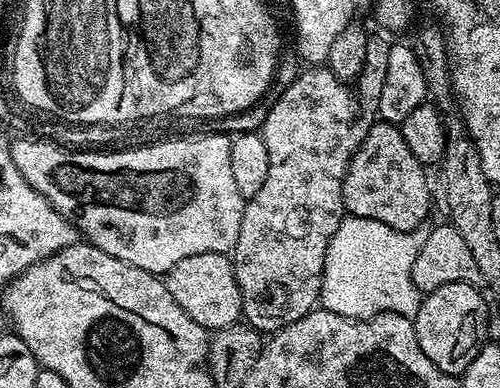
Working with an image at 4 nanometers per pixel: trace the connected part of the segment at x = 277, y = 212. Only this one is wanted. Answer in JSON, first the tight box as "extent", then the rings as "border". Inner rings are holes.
{"extent":[230,68,370,330],"border":[[[308,68],[305,74],[297,73],[291,84],[279,91],[280,99],[273,101],[268,113],[263,115],[262,137],[266,156],[270,156],[270,169],[266,171],[262,189],[244,203],[242,228],[238,228],[238,240],[230,252],[234,276],[242,292],[243,317],[255,330],[281,330],[317,309],[326,248],[346,217],[343,178],[370,127],[351,88],[329,68]]]}

